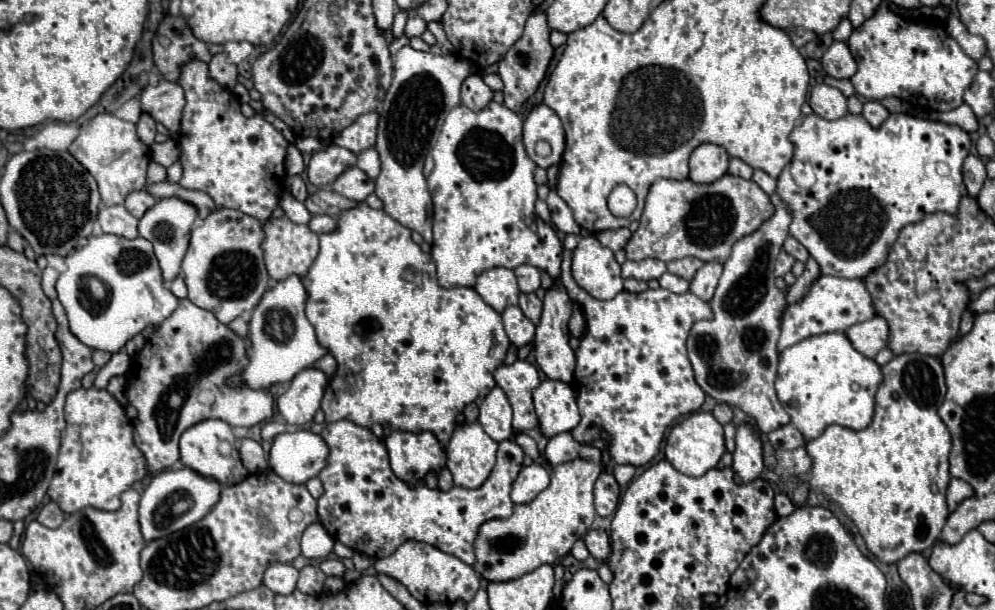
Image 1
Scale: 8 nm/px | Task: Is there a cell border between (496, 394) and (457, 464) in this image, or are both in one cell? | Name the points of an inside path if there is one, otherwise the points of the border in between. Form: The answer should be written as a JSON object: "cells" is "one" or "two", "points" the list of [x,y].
{"cells":"two","points":[[478,421],[482,428],[484,428],[484,432],[498,443]]}

